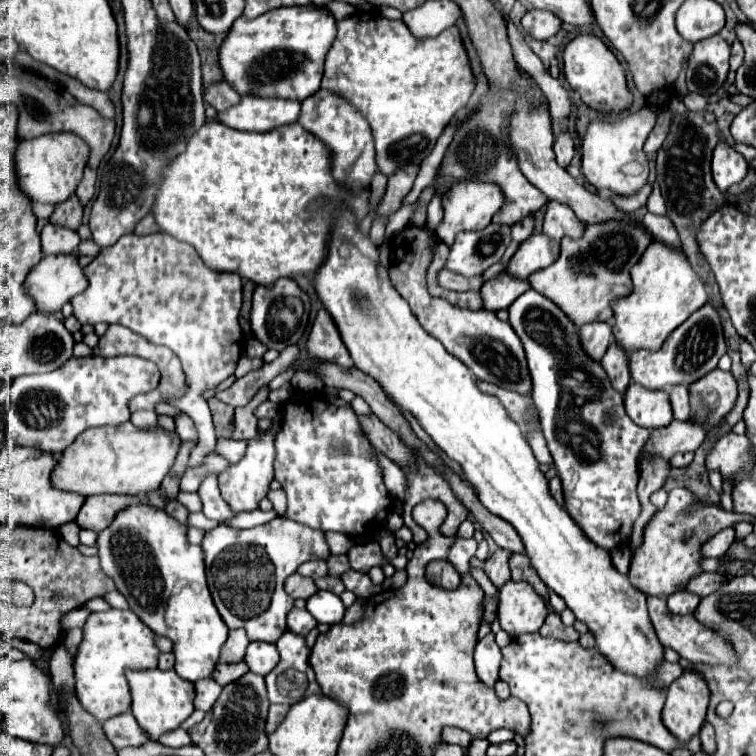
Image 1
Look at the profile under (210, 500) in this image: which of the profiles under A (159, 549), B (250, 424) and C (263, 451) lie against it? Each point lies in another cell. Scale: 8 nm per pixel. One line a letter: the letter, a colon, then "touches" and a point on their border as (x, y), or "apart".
A: apart
B: apart
C: touches (223, 498)

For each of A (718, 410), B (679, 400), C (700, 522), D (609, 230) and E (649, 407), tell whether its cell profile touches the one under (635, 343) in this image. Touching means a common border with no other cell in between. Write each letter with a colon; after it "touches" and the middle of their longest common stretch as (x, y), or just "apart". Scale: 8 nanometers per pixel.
A: apart
B: apart
C: apart
D: touches (631, 282)
E: apart

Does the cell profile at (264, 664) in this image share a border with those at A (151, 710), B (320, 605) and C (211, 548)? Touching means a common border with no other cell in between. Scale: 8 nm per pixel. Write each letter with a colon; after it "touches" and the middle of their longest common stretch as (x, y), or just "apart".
A: apart
B: apart
C: touches (263, 642)

